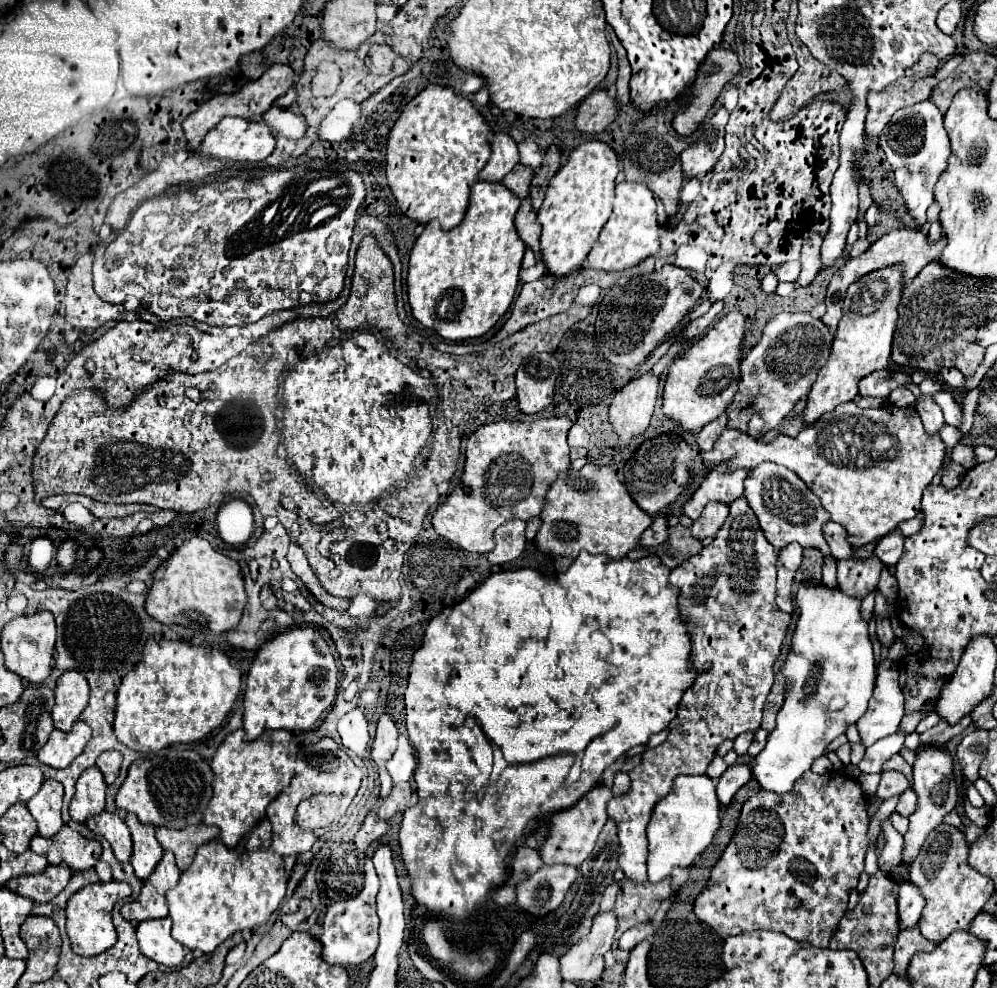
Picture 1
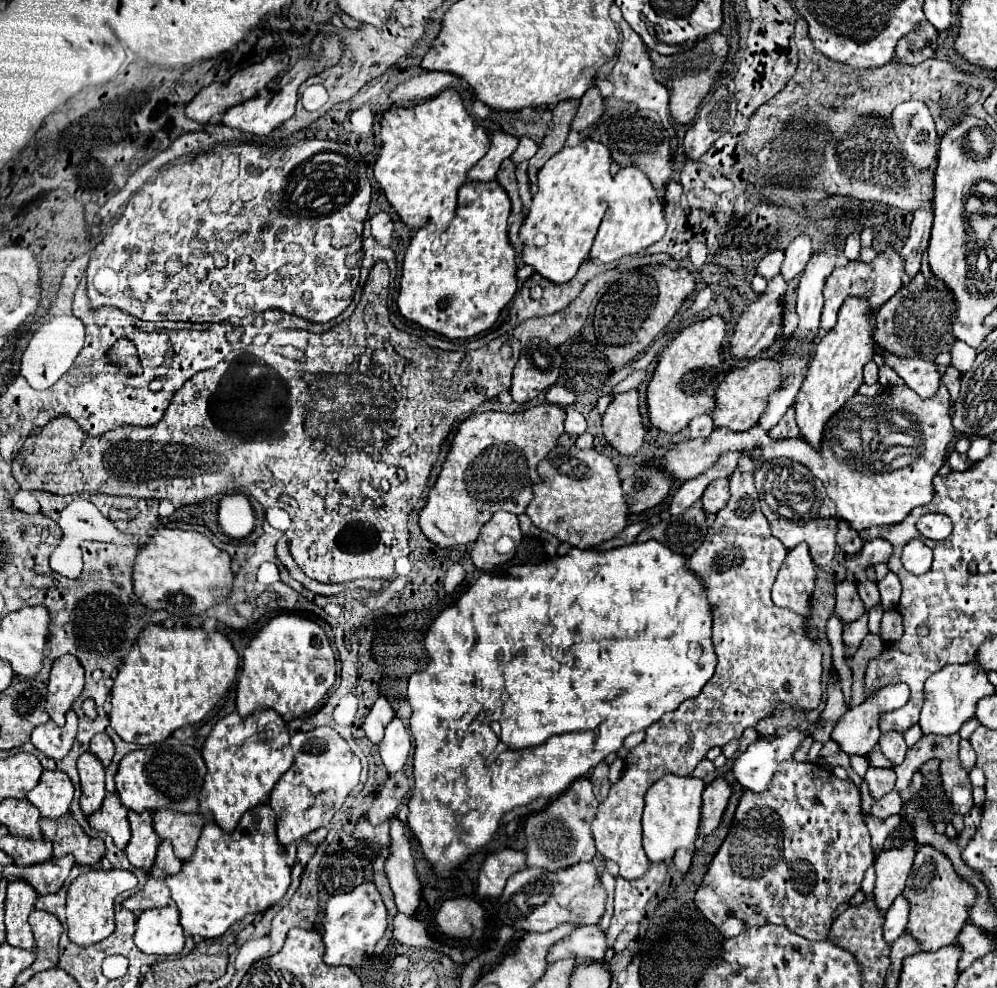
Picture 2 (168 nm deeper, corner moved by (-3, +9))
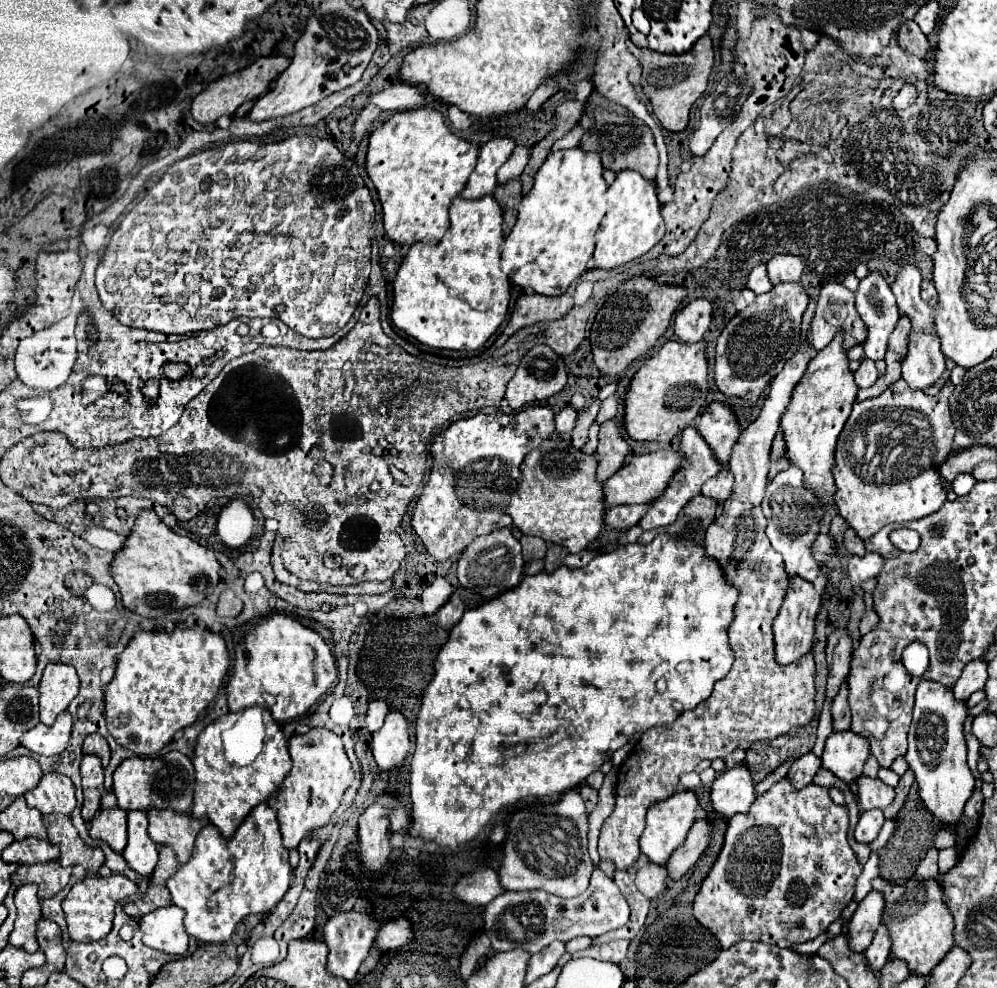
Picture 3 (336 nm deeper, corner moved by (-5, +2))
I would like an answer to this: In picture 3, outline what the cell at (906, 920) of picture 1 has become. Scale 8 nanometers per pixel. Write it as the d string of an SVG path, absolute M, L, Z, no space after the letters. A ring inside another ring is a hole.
M883 926L877 928L871 946L865 950L865 958L873 970L881 970L883 964L887 962L887 958L889 958L889 932Z

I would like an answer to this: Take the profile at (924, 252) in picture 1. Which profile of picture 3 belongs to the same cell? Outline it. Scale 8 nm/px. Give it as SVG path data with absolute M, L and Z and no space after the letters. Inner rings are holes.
M829 282L821 288L811 322L811 346L815 350L825 348L839 328L845 330L845 348L865 340L865 324L861 324L855 310L855 292L845 288L841 282Z

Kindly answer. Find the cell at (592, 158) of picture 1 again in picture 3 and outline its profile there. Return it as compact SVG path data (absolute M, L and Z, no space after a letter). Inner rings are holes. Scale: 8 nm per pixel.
M569 148L551 152L535 176L531 192L519 206L517 224L505 240L501 264L509 268L509 278L543 296L561 296L577 280L593 256L595 234L605 216L603 164L597 152Z

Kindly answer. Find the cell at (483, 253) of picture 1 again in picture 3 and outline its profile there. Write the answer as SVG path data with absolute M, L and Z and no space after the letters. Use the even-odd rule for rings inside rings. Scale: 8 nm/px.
M457 196L449 216L451 226L437 246L415 242L403 258L393 280L391 320L421 344L477 350L497 332L511 300L509 268L501 264L503 210L493 196L477 200Z

